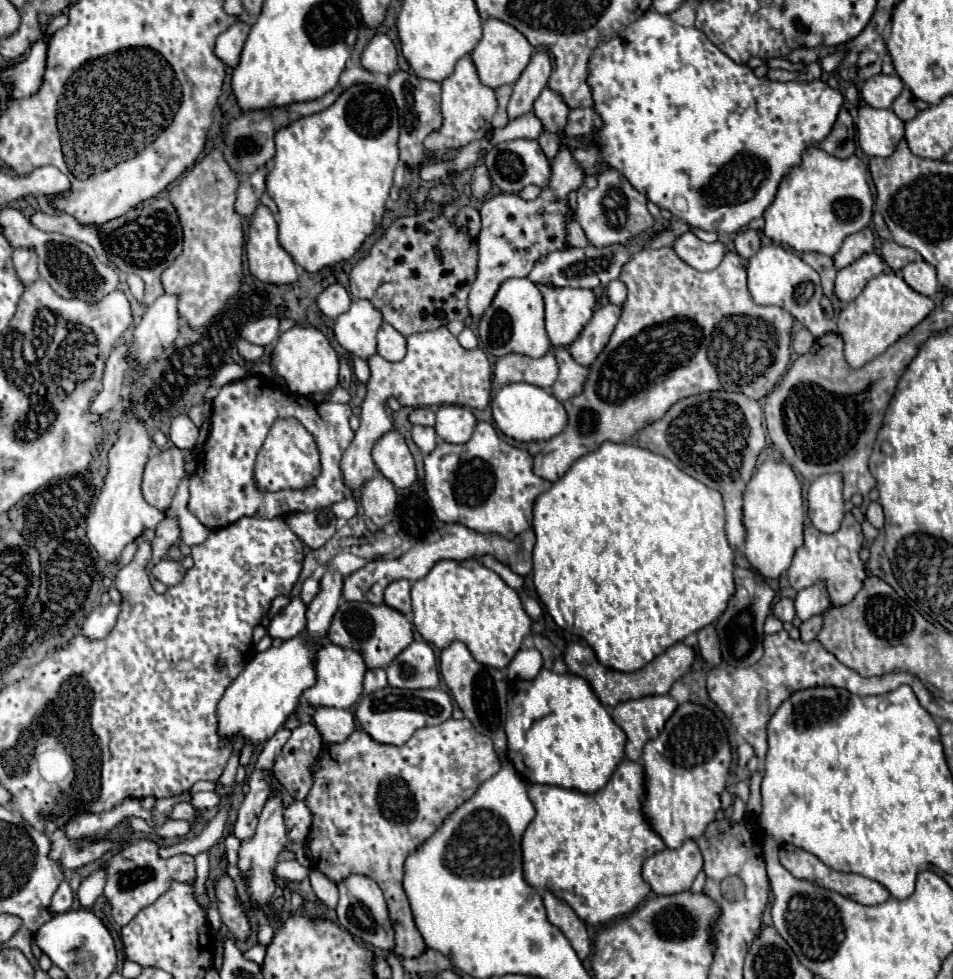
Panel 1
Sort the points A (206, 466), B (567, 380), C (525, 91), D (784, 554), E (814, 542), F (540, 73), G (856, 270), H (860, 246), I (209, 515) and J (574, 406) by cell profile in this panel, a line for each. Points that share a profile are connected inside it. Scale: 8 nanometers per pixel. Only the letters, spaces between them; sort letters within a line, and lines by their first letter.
A I
B
C F
D
E
G
H
J

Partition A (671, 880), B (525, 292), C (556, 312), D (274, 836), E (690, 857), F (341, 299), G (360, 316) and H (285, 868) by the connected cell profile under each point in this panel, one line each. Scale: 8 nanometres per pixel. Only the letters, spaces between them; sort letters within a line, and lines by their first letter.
A E
B
C
D
F
G
H

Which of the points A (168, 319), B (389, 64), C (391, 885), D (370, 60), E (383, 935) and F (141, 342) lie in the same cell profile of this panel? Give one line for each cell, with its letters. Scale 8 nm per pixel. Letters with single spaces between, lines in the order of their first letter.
A F
B D
C
E

